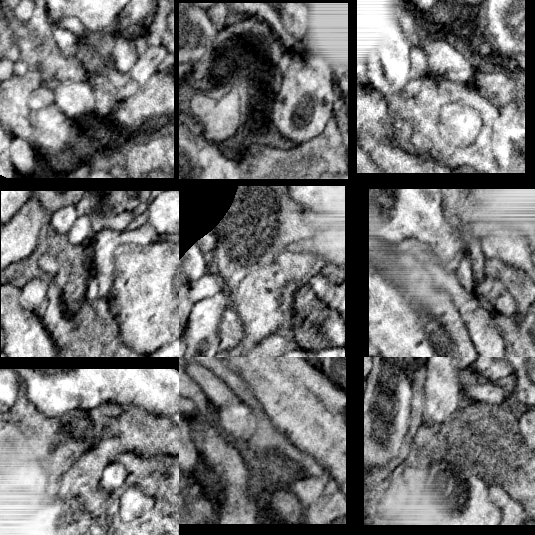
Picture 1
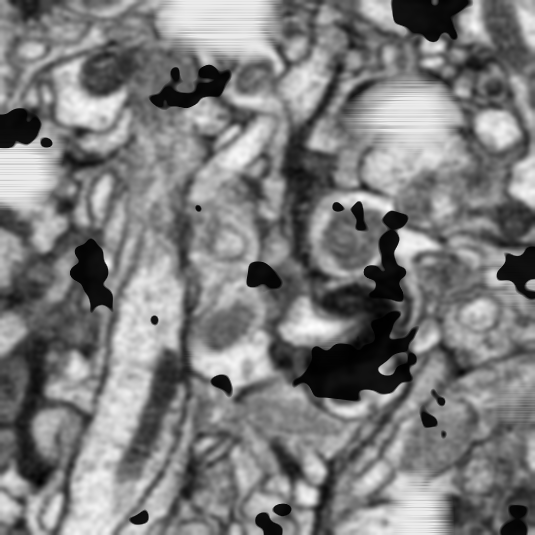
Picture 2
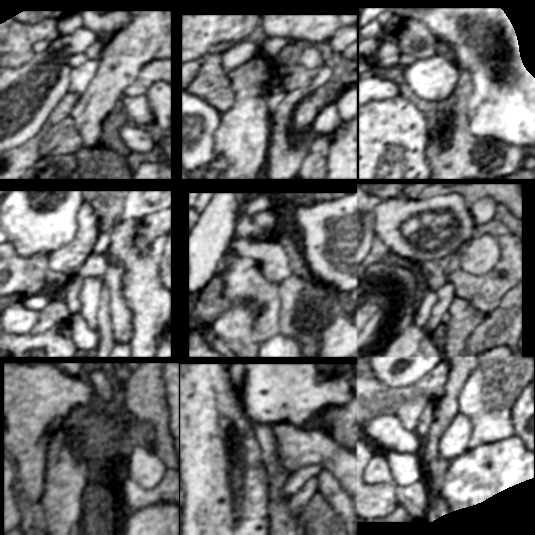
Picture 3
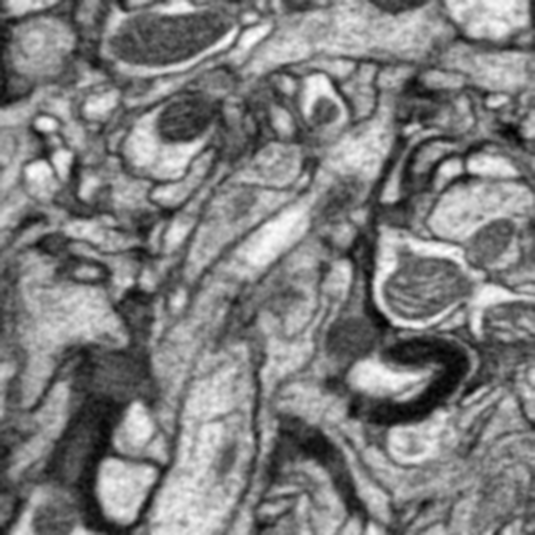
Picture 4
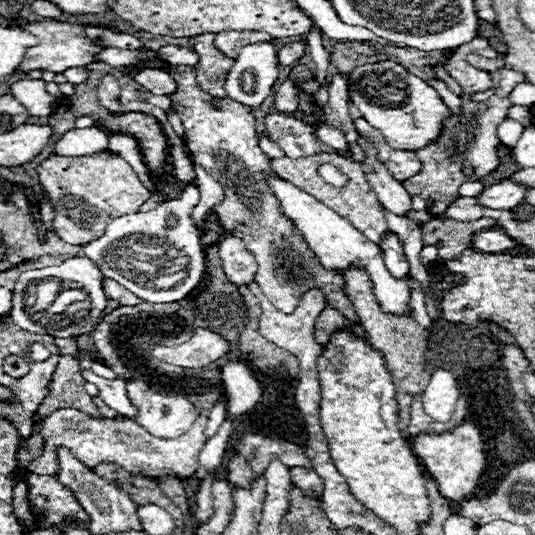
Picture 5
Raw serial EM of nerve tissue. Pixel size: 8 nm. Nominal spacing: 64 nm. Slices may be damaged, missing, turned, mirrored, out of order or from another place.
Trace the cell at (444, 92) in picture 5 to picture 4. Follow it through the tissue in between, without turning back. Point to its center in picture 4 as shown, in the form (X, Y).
(113, 140)

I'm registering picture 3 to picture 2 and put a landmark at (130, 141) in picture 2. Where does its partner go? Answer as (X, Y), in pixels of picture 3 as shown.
(97, 244)

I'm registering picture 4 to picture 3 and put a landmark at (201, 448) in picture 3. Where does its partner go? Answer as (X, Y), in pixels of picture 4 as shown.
(203, 424)

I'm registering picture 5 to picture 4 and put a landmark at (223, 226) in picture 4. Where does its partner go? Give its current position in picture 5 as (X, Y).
(350, 197)

